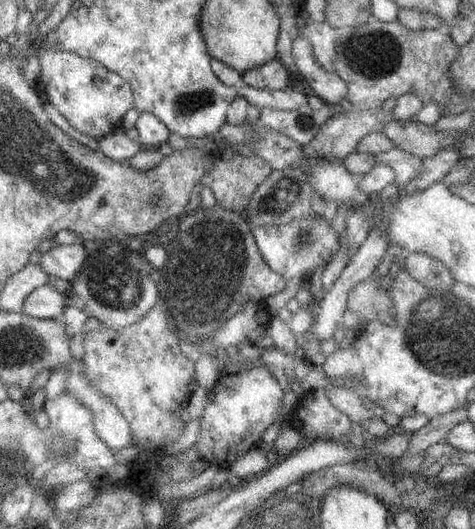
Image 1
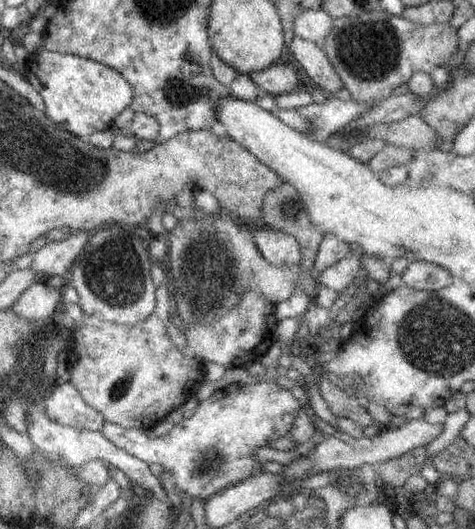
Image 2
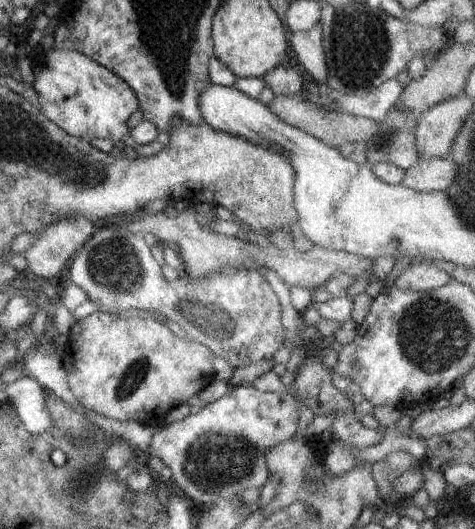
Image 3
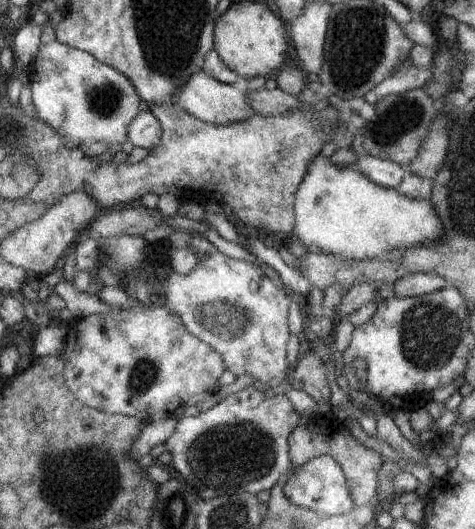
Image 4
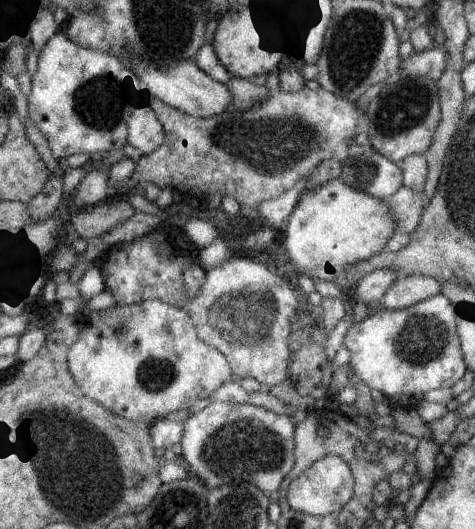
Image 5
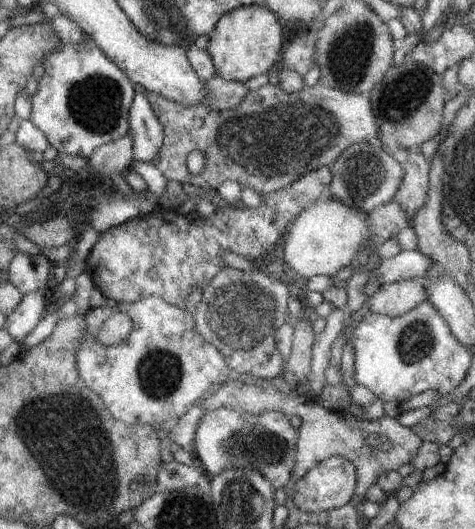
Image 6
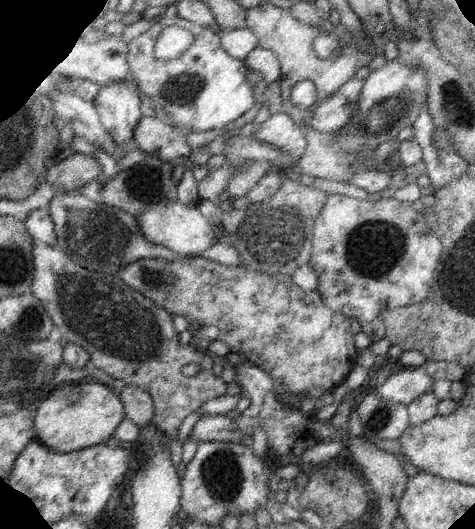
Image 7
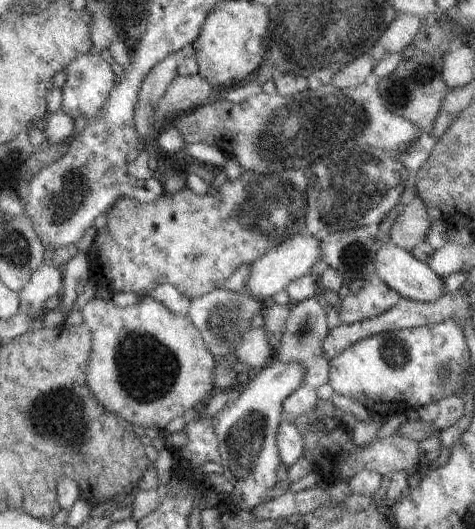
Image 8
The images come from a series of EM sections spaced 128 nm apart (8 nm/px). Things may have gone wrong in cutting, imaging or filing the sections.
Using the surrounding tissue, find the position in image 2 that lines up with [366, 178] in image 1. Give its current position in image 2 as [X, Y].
[373, 183]

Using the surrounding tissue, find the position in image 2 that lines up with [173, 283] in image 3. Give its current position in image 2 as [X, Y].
[169, 287]

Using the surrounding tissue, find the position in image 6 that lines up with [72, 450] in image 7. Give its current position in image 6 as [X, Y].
[215, 18]

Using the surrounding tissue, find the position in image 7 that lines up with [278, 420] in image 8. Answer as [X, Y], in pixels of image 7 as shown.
[323, 126]

